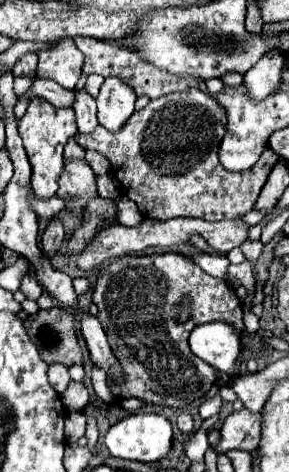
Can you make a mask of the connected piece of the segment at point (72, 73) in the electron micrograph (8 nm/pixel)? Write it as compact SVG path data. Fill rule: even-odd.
M71 37L61 39L53 49L39 51L39 75L57 81L65 89L75 89L75 83L81 77L81 67L83 55Z

